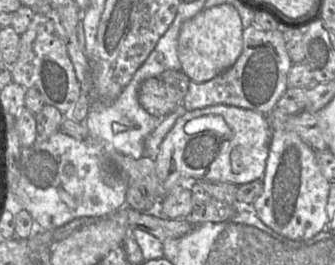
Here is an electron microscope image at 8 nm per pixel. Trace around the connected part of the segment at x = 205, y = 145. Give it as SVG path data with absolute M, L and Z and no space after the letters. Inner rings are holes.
M219 104L187 111L177 119L166 135L154 160L160 191L167 193L176 186L191 186L203 180L243 185L262 179L269 156L271 135L266 116L250 109Z

